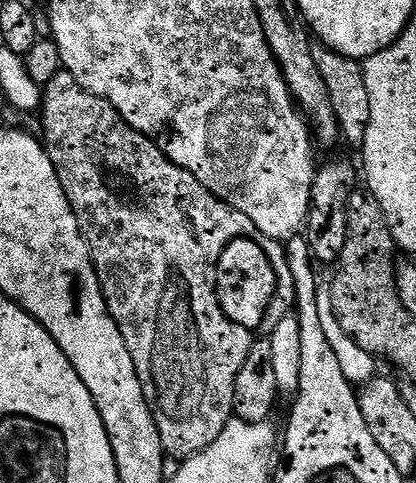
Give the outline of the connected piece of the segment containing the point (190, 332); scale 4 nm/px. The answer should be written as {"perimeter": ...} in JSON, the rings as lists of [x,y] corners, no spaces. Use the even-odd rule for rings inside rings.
{"perimeter":[[[67,70],[55,74],[55,78],[51,78],[51,82],[47,82],[43,86],[43,91],[39,117],[41,116],[42,122],[45,123],[45,136],[43,135],[45,149],[51,162],[57,168],[59,182],[67,194],[67,202],[71,202],[73,213],[89,247],[93,265],[97,267],[97,277],[101,283],[109,312],[123,334],[123,342],[127,342],[131,362],[135,362],[135,370],[139,374],[143,394],[147,398],[149,409],[155,418],[155,426],[159,430],[159,438],[166,457],[173,459],[174,456],[177,462],[184,462],[190,456],[207,450],[207,446],[211,446],[211,442],[215,442],[215,438],[219,438],[219,434],[223,434],[223,426],[227,426],[227,422],[234,419],[235,378],[239,374],[239,370],[243,370],[243,362],[247,362],[247,354],[255,343],[254,333],[243,326],[236,325],[230,318],[227,318],[227,314],[221,309],[217,288],[217,263],[220,261],[220,255],[233,240],[239,238],[253,240],[266,252],[278,277],[285,278],[289,274],[289,257],[286,249],[283,247],[282,241],[267,238],[267,234],[263,234],[263,230],[259,230],[259,226],[255,226],[255,222],[251,222],[251,218],[247,218],[247,214],[243,214],[232,208],[231,205],[217,199],[215,194],[211,194],[207,190],[207,186],[203,186],[203,182],[199,182],[199,178],[195,178],[195,174],[183,170],[175,162],[168,160],[159,150],[155,141],[148,140],[142,132],[137,132],[130,124],[126,124],[115,110],[115,106],[111,106],[111,102],[107,102],[102,96],[96,96],[83,90],[83,86],[79,86],[79,82]]]}

